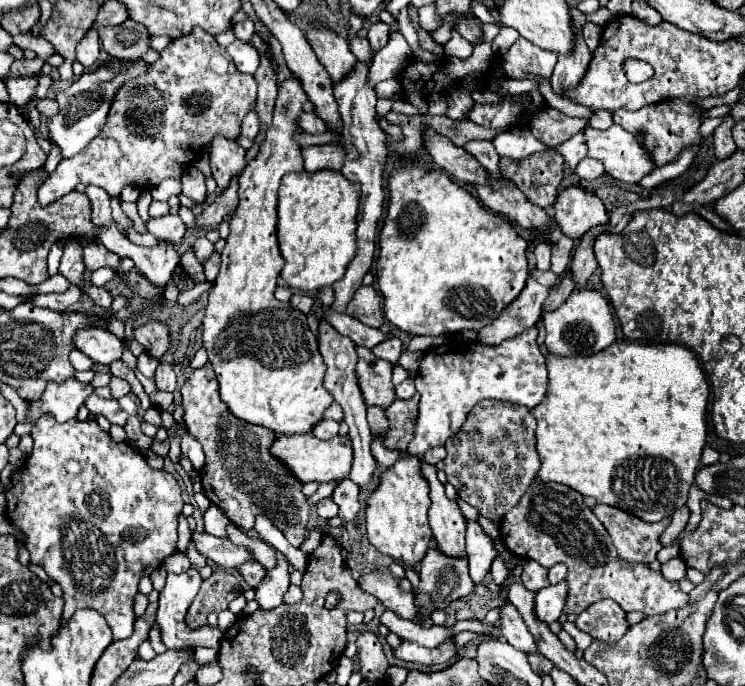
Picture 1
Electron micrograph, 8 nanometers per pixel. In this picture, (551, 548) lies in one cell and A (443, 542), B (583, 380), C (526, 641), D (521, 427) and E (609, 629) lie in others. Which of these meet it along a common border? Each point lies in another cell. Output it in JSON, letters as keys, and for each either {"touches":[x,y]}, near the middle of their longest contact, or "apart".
{"A":"apart","B":{"touches":[561,483]},"C":"apart","D":{"touches":[518,500]},"E":{"touches":[604,599]}}

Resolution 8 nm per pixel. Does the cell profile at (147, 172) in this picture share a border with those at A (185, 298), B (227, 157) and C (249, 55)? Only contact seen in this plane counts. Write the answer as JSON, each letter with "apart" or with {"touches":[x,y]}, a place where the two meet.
{"A":"apart","B":{"touches":[222,135]},"C":{"touches":[234,64]}}

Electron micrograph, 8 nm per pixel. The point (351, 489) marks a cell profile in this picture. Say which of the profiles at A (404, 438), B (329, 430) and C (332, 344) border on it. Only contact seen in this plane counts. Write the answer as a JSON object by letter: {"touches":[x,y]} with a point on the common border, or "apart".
{"A":"apart","B":"apart","C":{"touches":[354,481]}}

